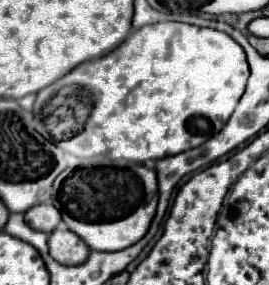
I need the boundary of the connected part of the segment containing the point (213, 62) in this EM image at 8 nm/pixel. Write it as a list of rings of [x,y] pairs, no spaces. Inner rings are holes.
[[[161,21],[133,31],[105,57],[87,61],[63,75],[63,79],[41,89],[33,107],[35,119],[39,121],[35,129],[75,157],[107,155],[109,159],[135,163],[163,159],[199,147],[219,133],[235,111],[235,105],[245,91],[247,77],[249,65],[245,53],[227,33],[187,23]]]

